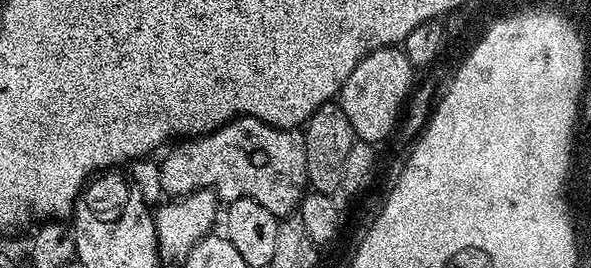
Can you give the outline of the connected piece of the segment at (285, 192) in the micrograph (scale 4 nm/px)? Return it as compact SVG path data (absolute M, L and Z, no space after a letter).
M273 127L270 131L262 131L262 151L266 151L266 155L254 155L254 159L250 159L250 191L246 191L246 199L258 195L258 203L264 205L264 209L273 215L285 217L301 204L302 196L308 191L305 138L297 130Z

